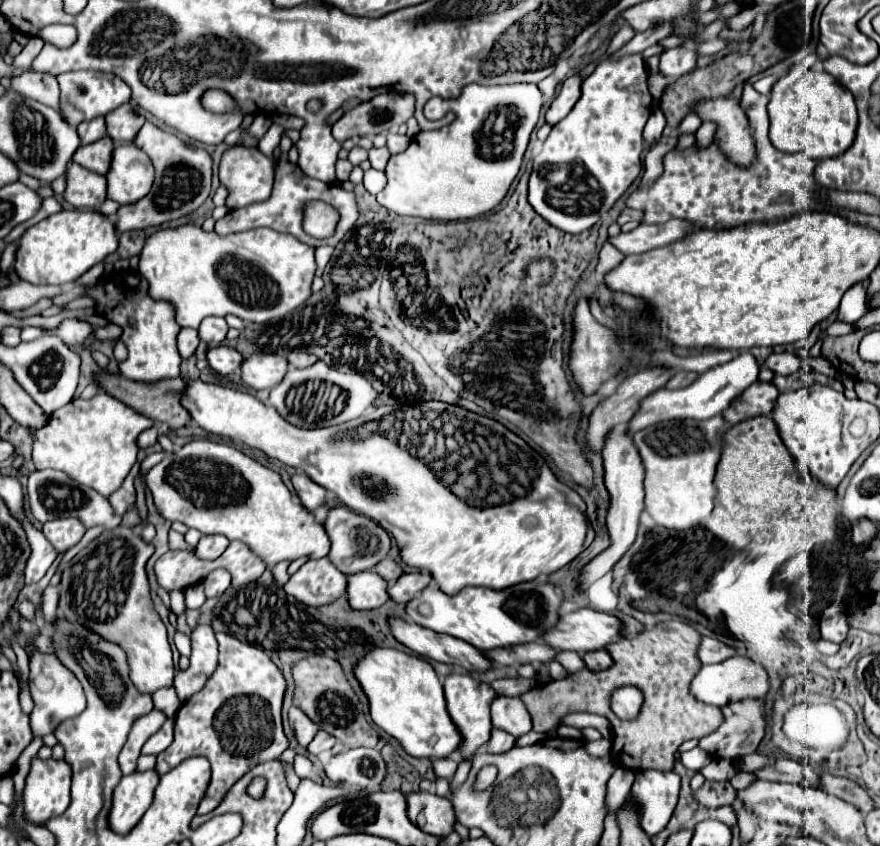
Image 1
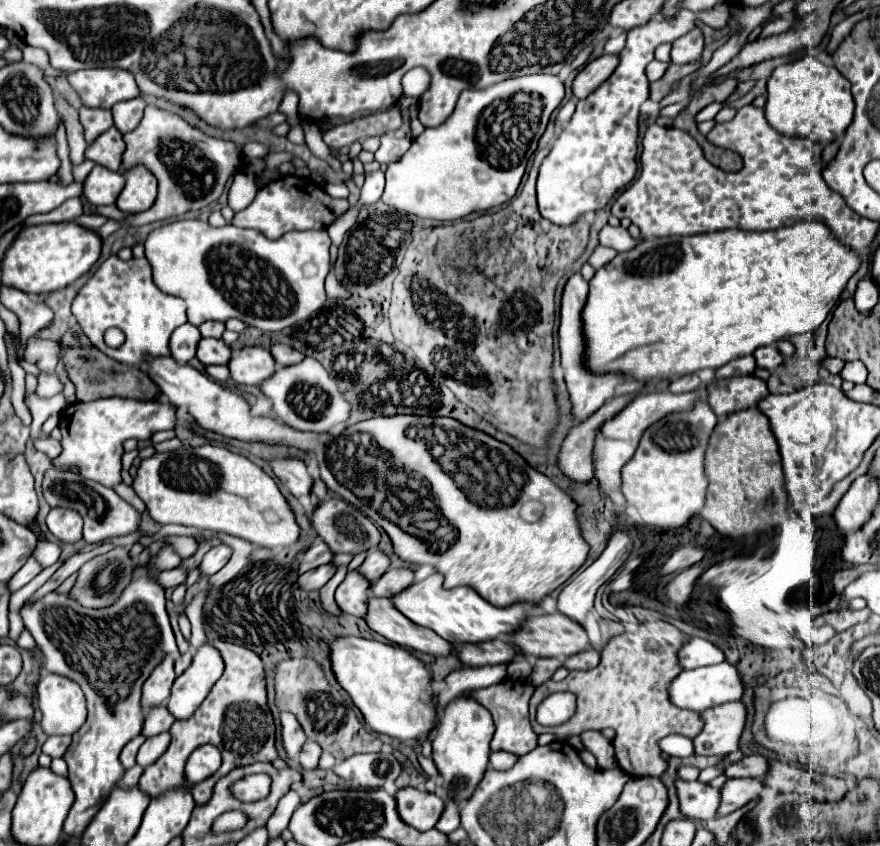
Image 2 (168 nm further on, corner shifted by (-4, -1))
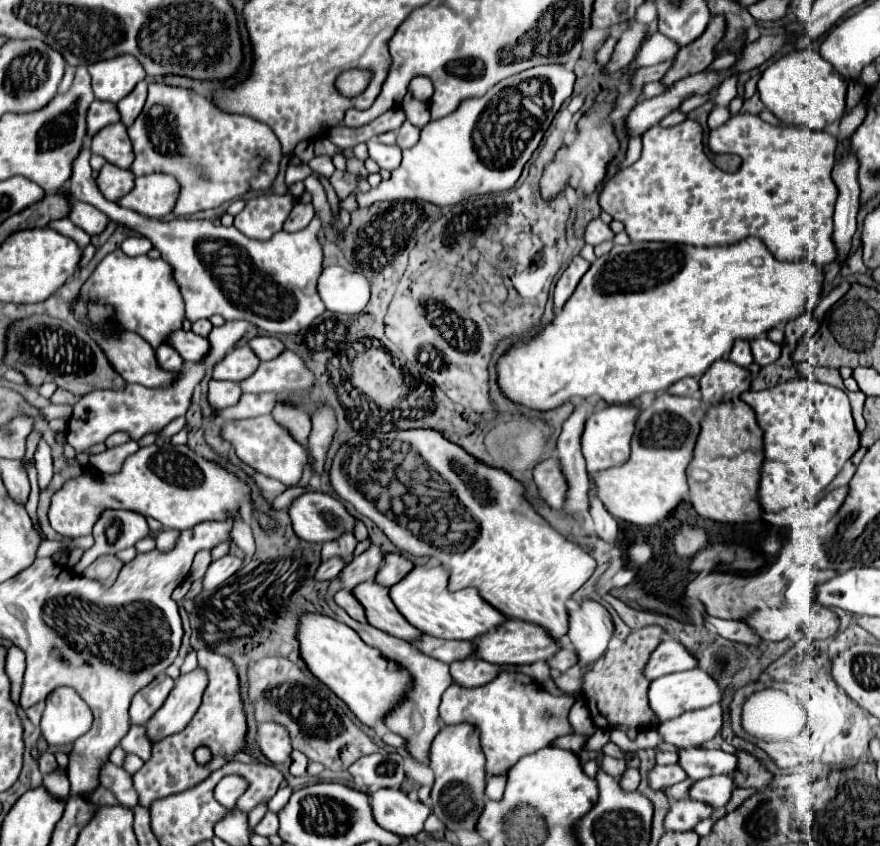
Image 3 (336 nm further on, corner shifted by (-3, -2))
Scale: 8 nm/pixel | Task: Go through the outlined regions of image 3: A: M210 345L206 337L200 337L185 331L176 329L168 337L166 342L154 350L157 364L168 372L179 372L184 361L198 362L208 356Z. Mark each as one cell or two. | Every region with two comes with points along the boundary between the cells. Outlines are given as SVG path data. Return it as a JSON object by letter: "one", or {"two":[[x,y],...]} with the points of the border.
{"A":{"two":[[165,344],[170,345],[183,362]]}}

